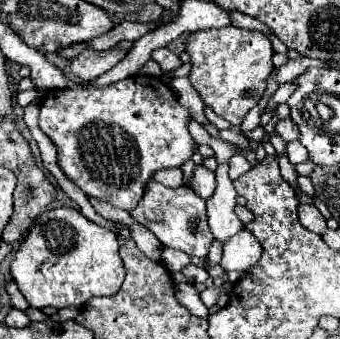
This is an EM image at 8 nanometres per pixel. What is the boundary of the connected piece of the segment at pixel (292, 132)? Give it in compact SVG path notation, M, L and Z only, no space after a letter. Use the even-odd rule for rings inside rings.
M291 118L281 120L281 122L275 126L275 132L277 132L285 142L297 140L297 136L299 136L299 130L297 130L297 126L291 122Z

